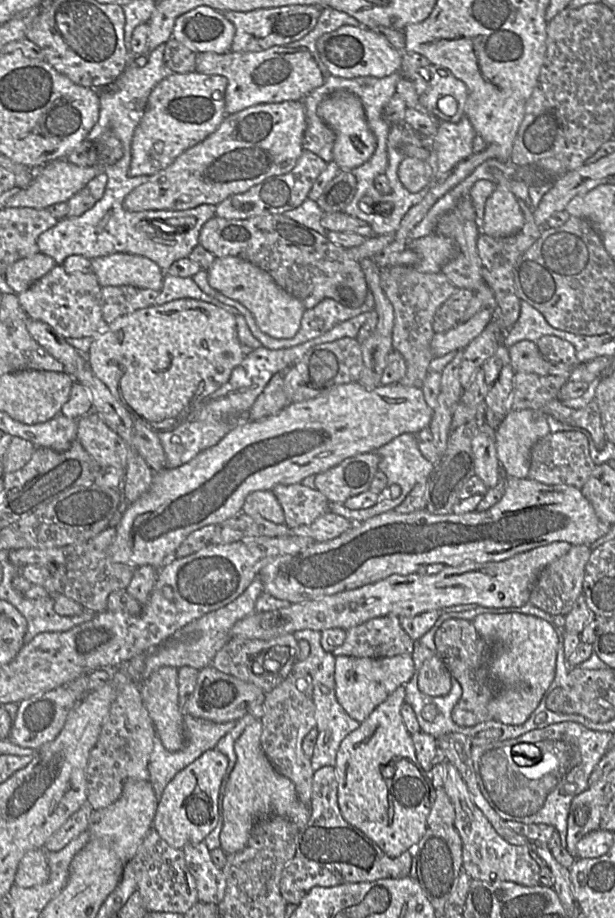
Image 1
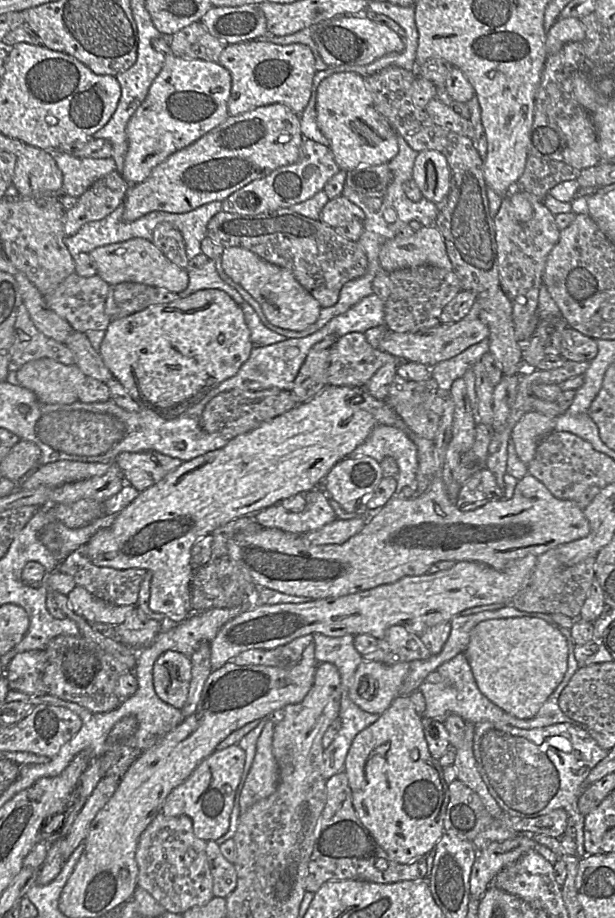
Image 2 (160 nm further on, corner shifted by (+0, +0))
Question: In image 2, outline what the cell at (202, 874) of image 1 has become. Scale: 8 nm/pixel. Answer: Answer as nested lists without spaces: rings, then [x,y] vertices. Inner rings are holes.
[[[216,840],[207,842],[206,854],[213,877],[213,895],[227,898],[237,885],[235,866],[221,854],[220,846]]]

